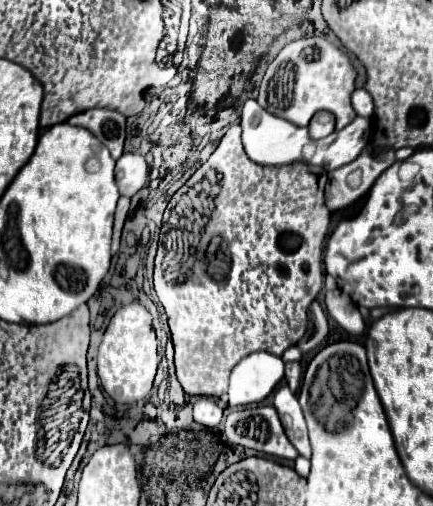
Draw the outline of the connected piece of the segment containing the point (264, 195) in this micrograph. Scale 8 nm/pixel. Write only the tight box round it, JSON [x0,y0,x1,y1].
[153,124,331,398]

